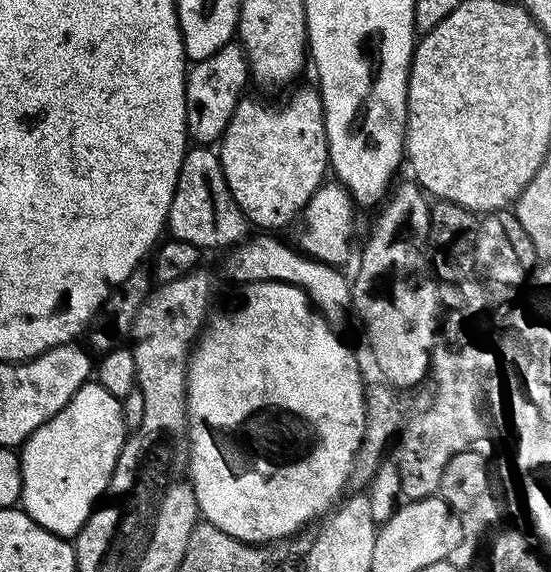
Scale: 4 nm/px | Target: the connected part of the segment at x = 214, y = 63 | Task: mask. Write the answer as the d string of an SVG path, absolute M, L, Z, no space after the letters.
M229 43L214 55L195 62L189 68L186 87L186 123L189 138L197 146L215 146L223 137L234 111L238 107L244 89L250 85L248 57L244 46Z

